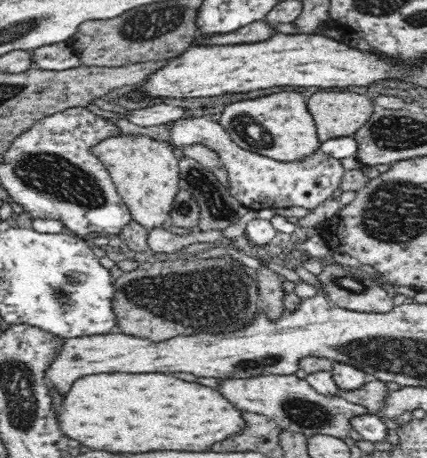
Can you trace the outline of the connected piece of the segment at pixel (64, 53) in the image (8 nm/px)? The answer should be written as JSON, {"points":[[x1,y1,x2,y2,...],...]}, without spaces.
{"points":[[56,43,56,45,45,45,29,51,31,67,43,69,44,71,62,71,70,69,80,63,76,53,66,43]]}

